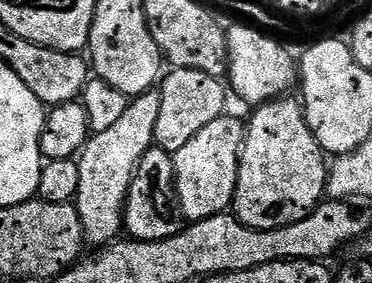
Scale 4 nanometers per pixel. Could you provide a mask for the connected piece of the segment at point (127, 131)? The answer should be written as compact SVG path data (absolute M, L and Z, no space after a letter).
M154 88L136 95L122 119L106 131L93 134L78 157L79 188L73 205L79 214L80 224L83 225L85 241L90 247L110 245L122 231L130 180L133 179L138 162L154 143L154 128L159 118L160 103L160 89Z

